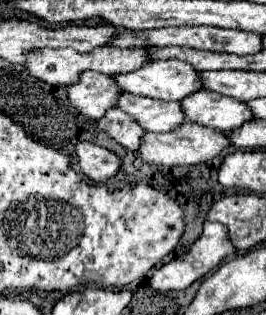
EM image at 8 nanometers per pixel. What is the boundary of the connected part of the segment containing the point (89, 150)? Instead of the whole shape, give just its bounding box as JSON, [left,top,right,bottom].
[76,142,120,182]

